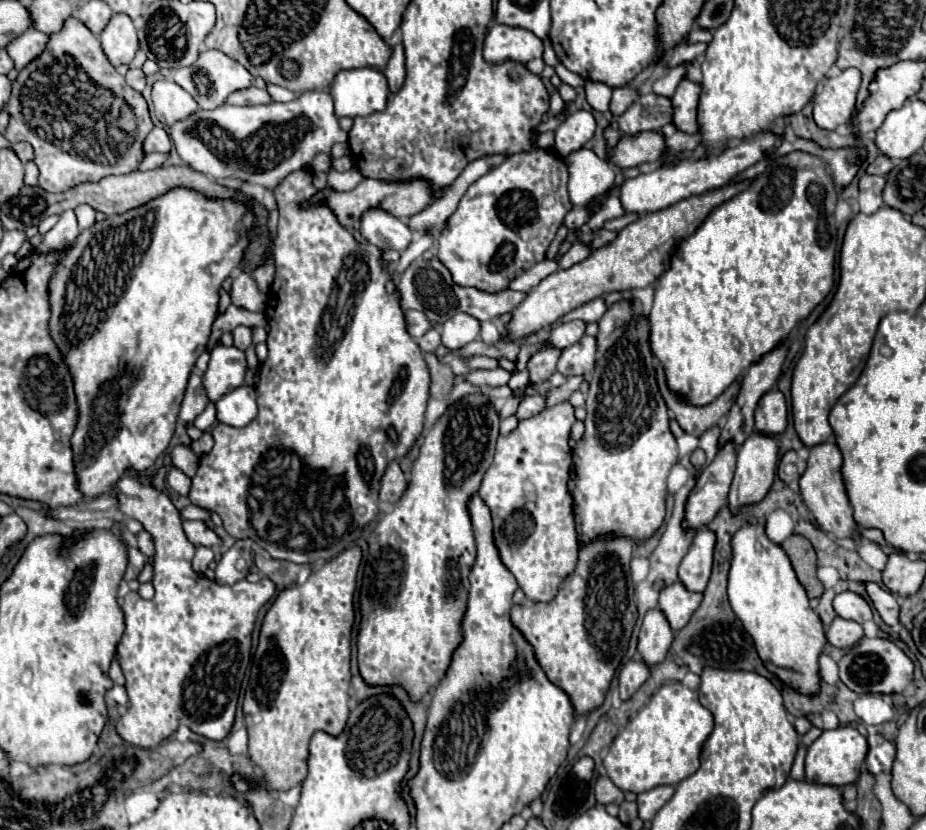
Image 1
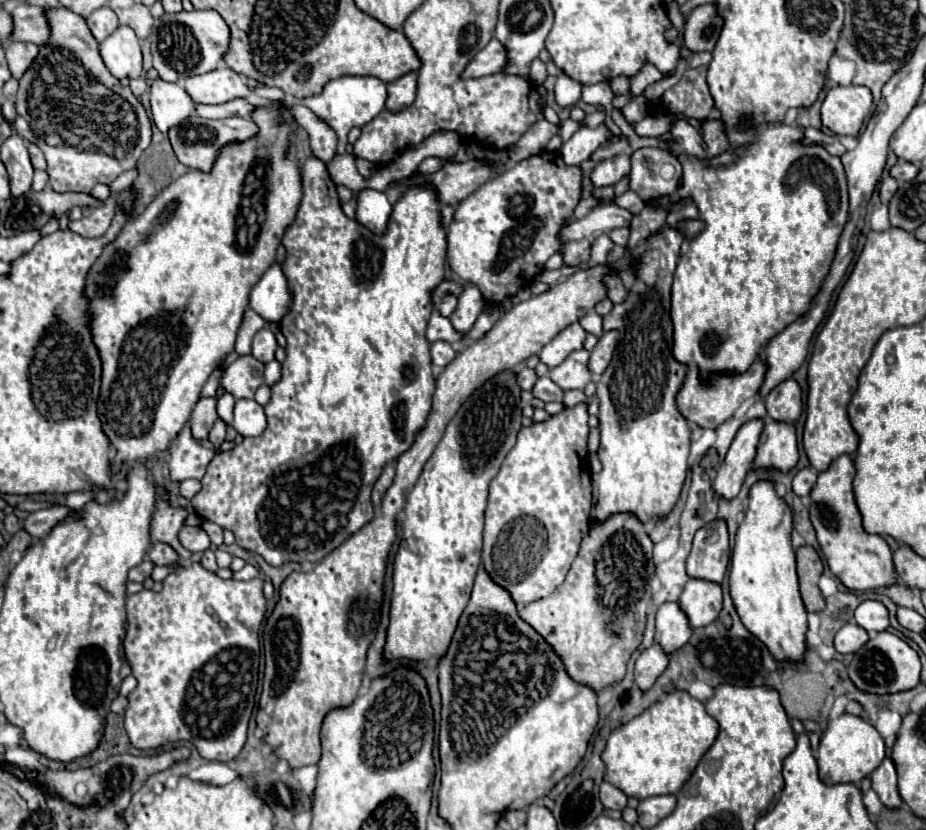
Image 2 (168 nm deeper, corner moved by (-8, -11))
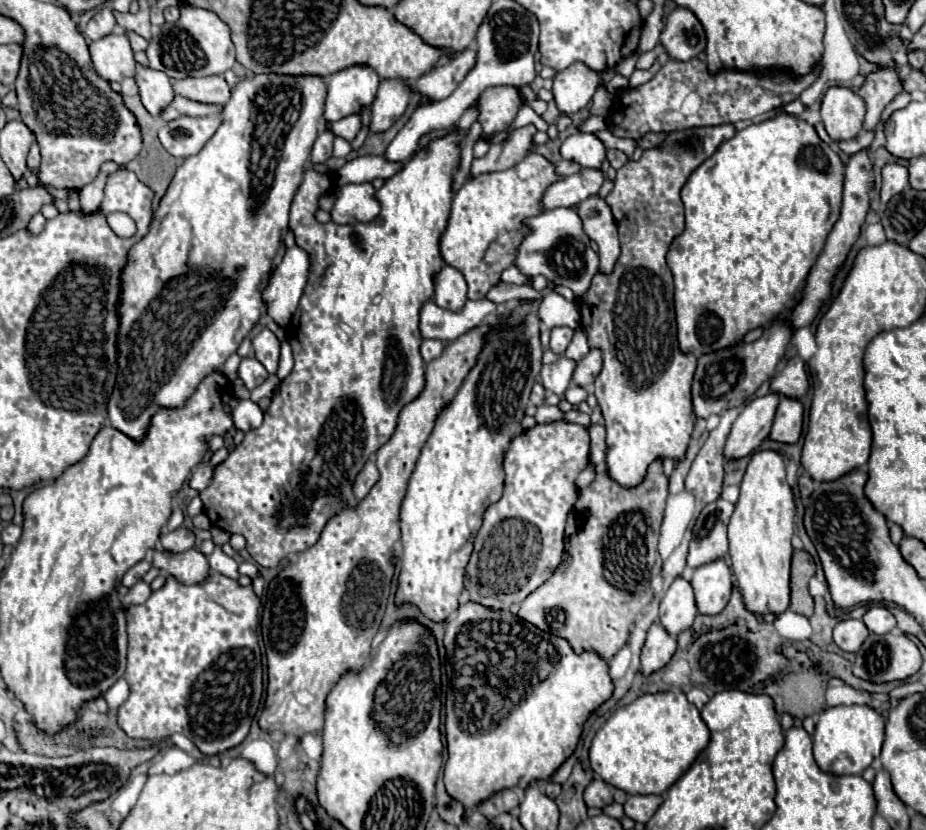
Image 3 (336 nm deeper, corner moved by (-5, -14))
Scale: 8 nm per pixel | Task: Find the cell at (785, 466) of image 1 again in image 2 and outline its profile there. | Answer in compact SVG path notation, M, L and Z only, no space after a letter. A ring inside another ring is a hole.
M813 467L801 469L793 479L793 493L799 497L807 495L811 491L811 487L815 485L815 479L817 479L817 471Z

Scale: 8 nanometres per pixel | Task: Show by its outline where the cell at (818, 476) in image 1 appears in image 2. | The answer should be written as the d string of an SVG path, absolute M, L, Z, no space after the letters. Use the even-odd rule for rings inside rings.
M849 455L837 457L829 469L821 471L815 487L811 489L811 523L817 531L817 541L827 557L829 569L843 581L847 589L865 591L889 587L897 583L893 577L891 549L881 535L869 535L861 527L861 515L853 497L855 467Z

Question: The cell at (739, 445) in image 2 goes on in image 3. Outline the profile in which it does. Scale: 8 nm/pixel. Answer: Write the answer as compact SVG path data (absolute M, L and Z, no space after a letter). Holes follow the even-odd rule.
M770 392L762 398L754 398L742 414L736 418L726 442L726 458L742 458L758 450L764 438L768 438L780 394Z

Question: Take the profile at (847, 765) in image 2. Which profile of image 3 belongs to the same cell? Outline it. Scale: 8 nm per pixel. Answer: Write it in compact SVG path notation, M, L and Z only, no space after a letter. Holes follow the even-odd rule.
M866 704L832 706L820 712L814 730L814 758L824 772L862 774L879 757L884 741L884 718Z

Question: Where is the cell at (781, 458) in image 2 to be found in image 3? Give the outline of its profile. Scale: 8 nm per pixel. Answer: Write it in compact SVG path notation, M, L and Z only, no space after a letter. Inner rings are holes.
M782 398L776 410L774 426L770 432L772 440L794 444L802 434L802 420L804 420L804 406L796 398Z

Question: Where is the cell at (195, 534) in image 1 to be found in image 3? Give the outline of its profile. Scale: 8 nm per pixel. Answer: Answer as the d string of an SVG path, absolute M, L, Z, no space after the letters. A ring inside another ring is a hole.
M180 526L174 532L162 534L160 542L162 542L164 550L168 550L168 552L184 552L194 546L194 534L186 526Z

